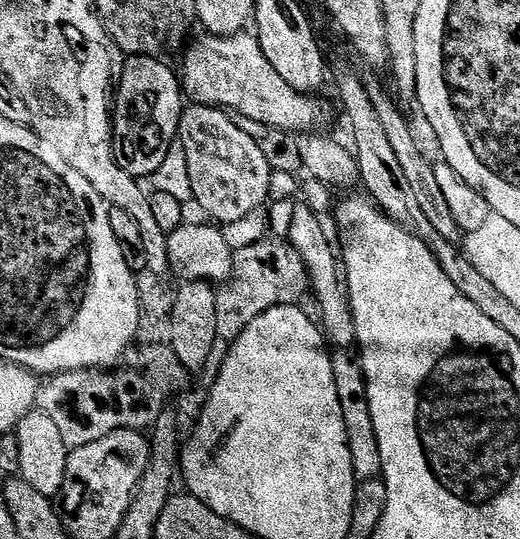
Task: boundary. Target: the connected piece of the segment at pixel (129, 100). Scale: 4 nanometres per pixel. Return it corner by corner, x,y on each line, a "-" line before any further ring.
140,54
130,57
120,68
116,74
116,85
118,84
118,92
116,94
116,102
114,104
113,119
113,145
117,154
115,155
116,163
127,169
129,167
128,160
136,160
144,158
157,149
163,147
163,136
165,132
170,130
172,122
179,122
180,115
184,106
182,100
182,84
179,75
162,61
152,56
142,56

